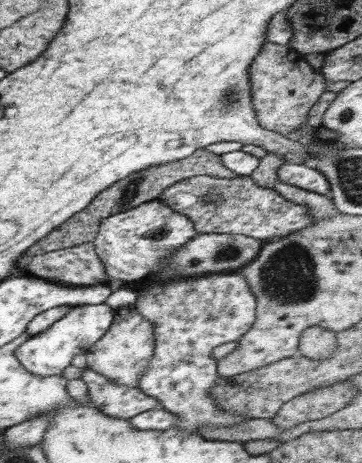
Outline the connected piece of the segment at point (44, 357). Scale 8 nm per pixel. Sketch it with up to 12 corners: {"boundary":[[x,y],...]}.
{"boundary":[[107,304],[73,305],[16,351],[32,374],[60,375],[112,325]]}

